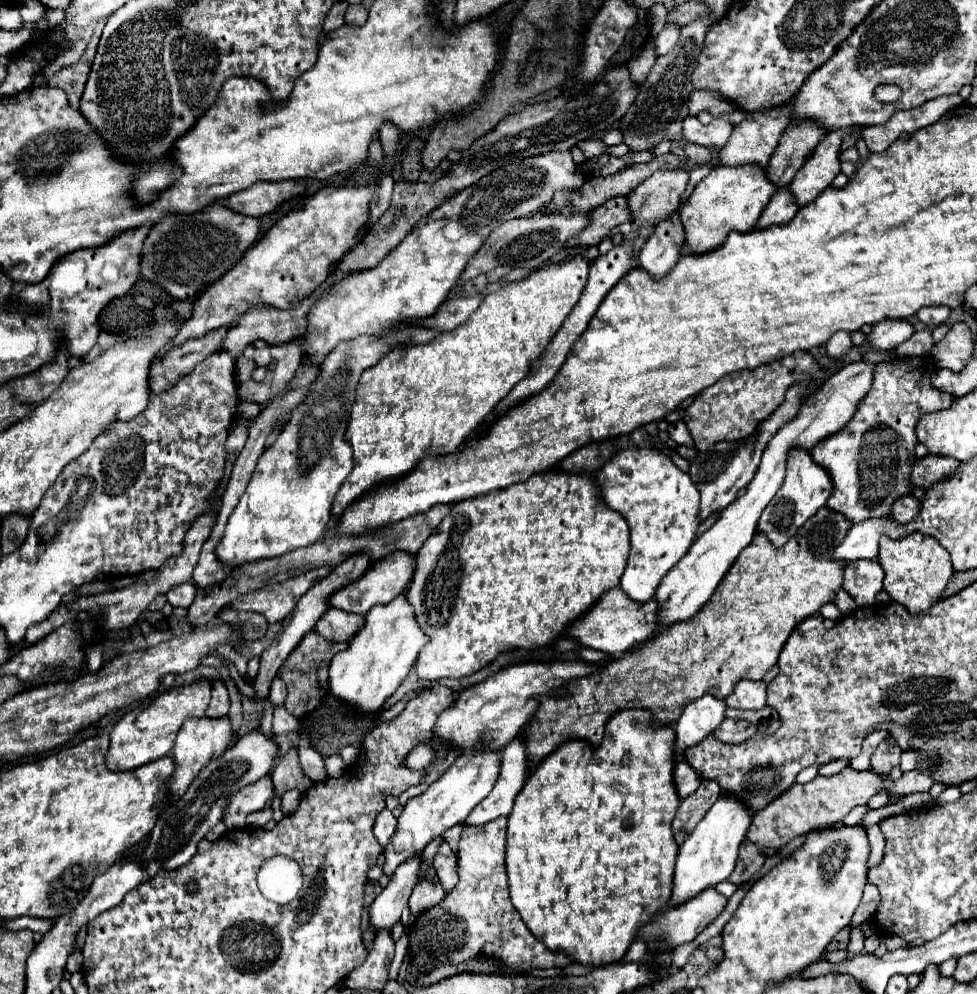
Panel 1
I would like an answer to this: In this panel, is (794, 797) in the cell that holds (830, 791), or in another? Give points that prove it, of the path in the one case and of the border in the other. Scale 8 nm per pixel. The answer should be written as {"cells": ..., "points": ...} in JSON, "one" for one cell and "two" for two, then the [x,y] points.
{"cells":"one","points":[[828,793]]}

